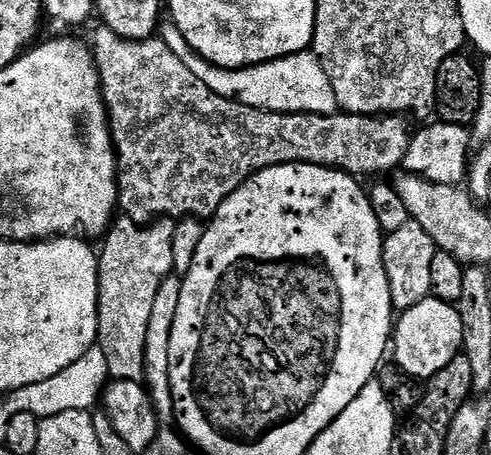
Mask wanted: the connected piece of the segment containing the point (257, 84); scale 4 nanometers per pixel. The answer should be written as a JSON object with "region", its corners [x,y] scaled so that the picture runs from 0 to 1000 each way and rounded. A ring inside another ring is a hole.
{"region":[[[346,44],[326,55],[326,86],[338,92],[352,119],[377,138],[405,178],[415,180],[444,211],[479,220],[509,237],[530,237],[542,246],[627,246],[672,255],[690,237],[678,207],[678,189],[644,127],[640,112],[607,114],[570,132],[550,132],[538,141],[517,141],[511,149],[446,149],[440,141],[409,127],[385,101],[356,51]]]}

